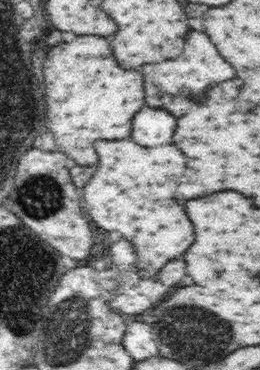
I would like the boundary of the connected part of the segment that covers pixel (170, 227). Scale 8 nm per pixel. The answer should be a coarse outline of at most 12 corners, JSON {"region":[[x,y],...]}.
{"region":[[94,143],[86,213],[128,239],[150,278],[194,243],[182,205],[136,215],[150,167],[184,167],[176,145]]}

